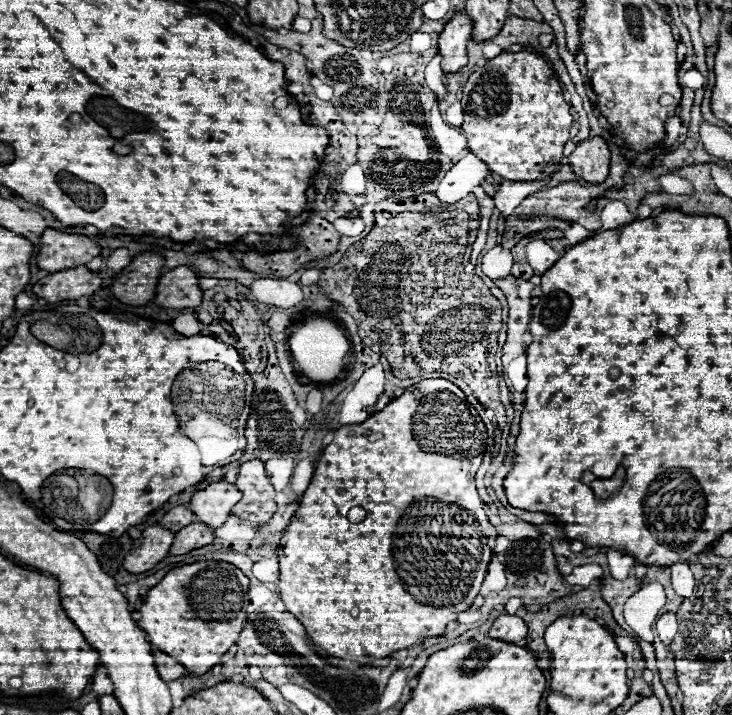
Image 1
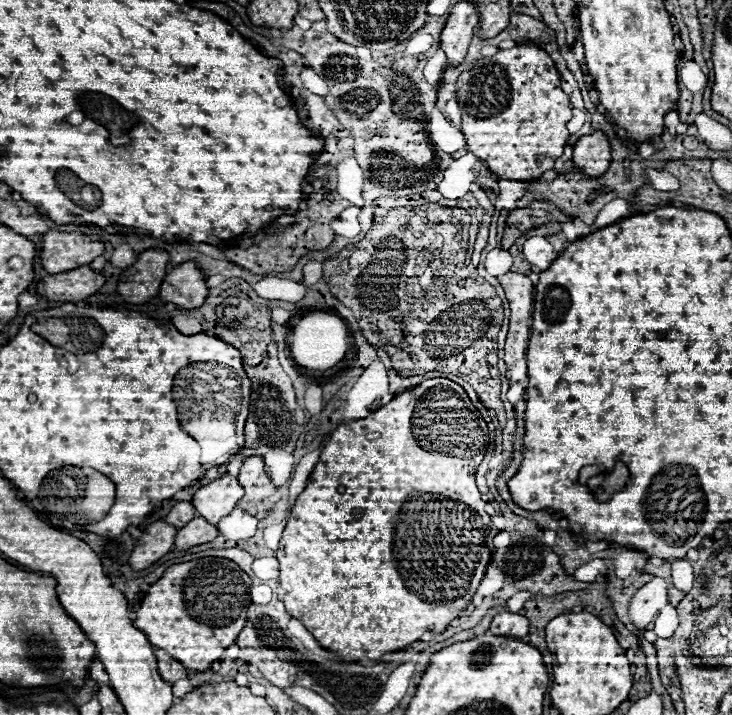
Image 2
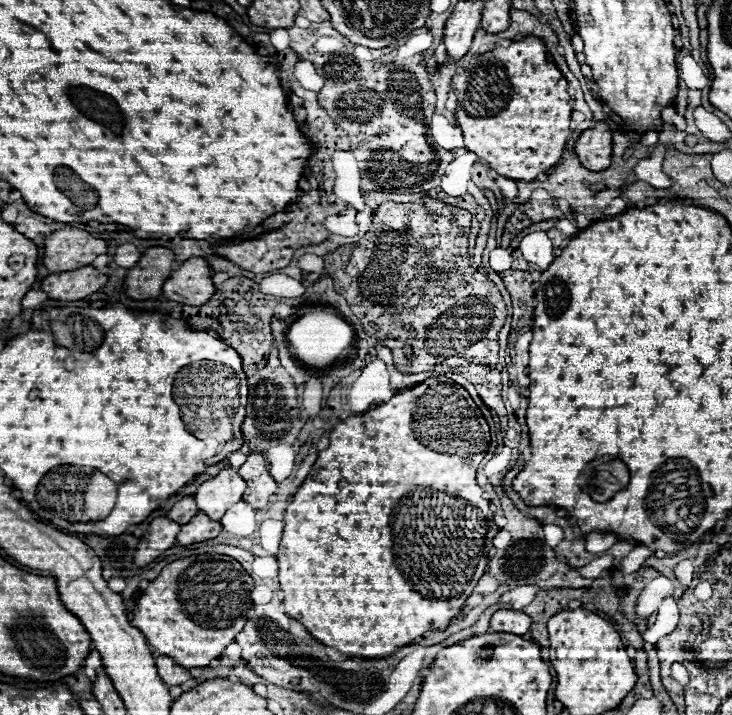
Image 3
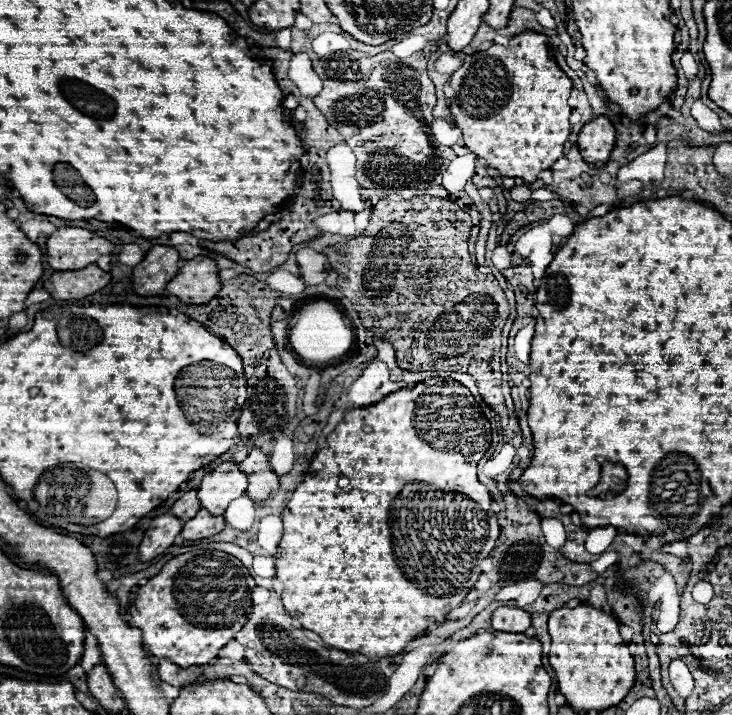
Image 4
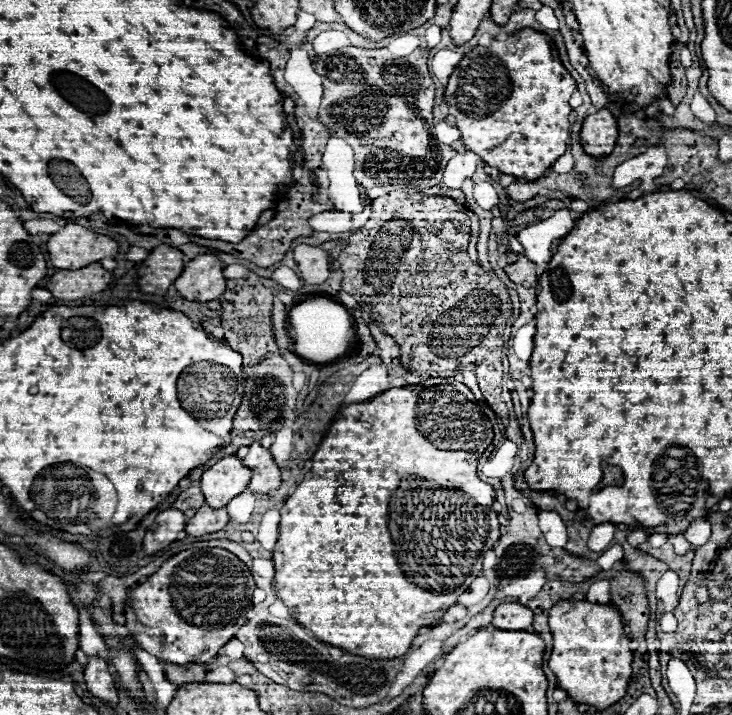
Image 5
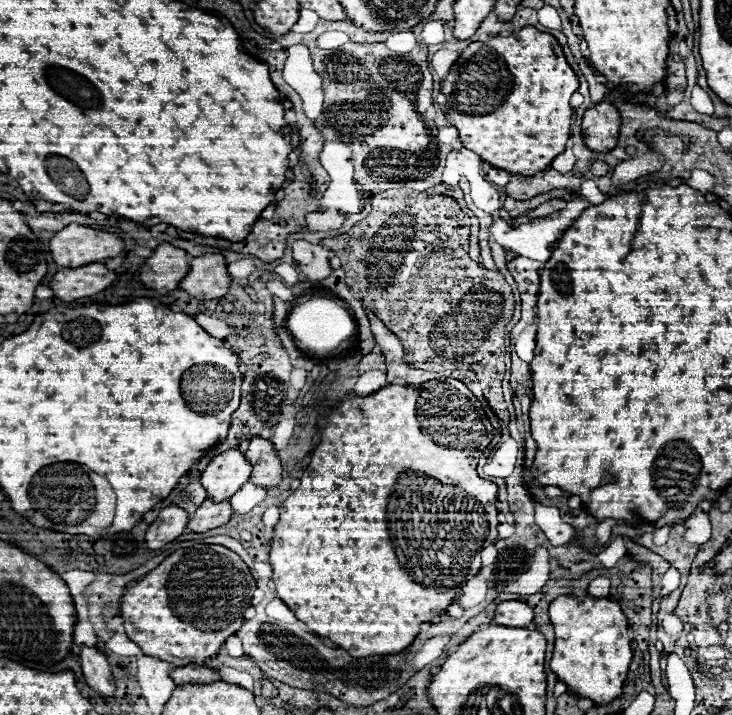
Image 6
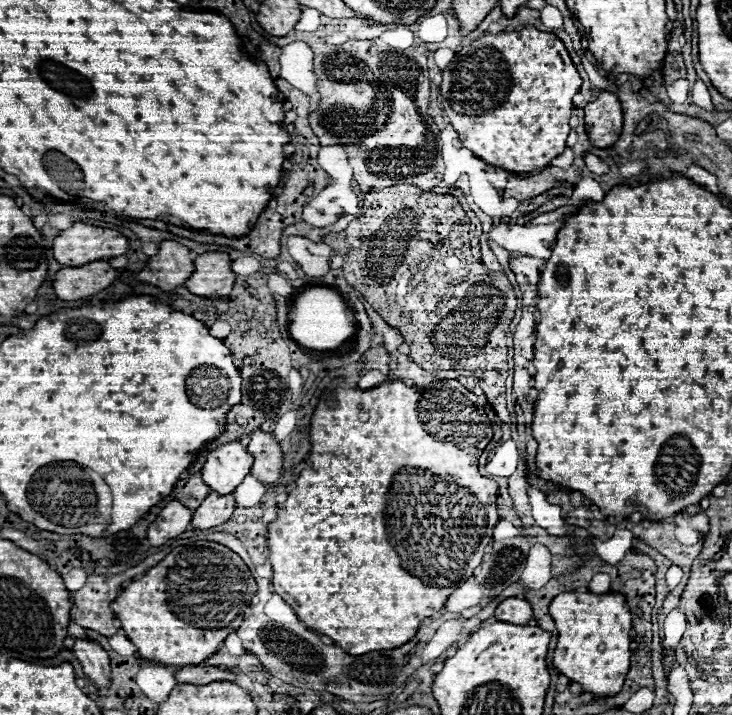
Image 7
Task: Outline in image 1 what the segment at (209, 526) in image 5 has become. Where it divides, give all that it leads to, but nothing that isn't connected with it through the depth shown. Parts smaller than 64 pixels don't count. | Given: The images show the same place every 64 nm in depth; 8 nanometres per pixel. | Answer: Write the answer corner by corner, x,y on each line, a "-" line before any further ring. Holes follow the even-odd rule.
194,522
194,524
190,524
174,534
174,542
172,542
168,554
170,556
188,554
190,550
204,548
204,546
212,544
212,540
214,540
214,530
200,524
200,522

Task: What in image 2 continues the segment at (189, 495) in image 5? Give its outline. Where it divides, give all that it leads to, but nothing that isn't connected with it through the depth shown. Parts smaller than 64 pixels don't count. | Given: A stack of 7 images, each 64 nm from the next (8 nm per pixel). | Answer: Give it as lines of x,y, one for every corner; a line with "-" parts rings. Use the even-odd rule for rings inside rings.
178,502
178,504
168,512
168,516
164,518
164,522
168,522
168,524
174,526
174,528
182,528
182,526
186,526
192,518
196,518
194,506
192,506
190,502

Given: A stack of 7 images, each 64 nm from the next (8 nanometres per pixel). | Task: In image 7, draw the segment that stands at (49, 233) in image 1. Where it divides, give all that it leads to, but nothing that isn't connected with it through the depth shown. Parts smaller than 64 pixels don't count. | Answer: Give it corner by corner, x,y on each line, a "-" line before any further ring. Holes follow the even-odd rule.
76,222
54,238
52,250
54,258
62,266
84,266
84,262
108,260
126,254
128,240
116,230

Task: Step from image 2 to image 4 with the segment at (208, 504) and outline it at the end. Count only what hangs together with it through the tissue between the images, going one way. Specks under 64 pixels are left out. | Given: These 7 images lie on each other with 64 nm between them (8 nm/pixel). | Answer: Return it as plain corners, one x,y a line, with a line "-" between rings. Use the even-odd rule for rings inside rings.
224,462
216,466
214,472
204,476
198,488
198,500
202,508
206,508
210,514
220,516
226,512
232,500
240,498
246,492
246,486
248,486
248,476
240,474
238,464

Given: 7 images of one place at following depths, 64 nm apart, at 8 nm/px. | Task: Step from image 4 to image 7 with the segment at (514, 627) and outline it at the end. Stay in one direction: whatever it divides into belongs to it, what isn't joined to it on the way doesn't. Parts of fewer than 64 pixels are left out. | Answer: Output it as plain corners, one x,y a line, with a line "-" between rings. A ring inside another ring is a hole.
506,598
496,608
496,620
508,624
528,624
532,620
532,608
522,598

